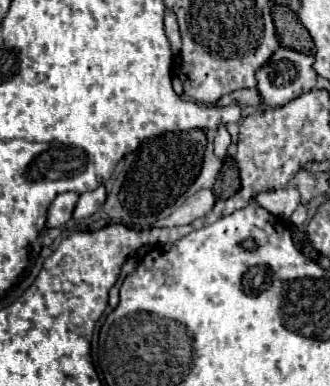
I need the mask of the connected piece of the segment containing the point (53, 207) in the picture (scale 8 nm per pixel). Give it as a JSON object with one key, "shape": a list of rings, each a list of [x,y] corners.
{"shape":[[[64,192],[56,196],[46,212],[46,228],[60,228],[64,222],[68,222],[76,202],[78,202],[76,192]]]}

